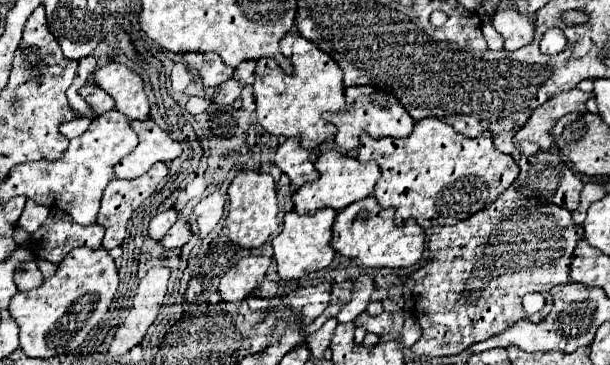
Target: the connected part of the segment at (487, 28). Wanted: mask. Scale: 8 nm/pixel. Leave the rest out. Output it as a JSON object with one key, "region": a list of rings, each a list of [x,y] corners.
{"region":[[[486,22],[486,24],[482,26],[482,34],[484,34],[486,42],[488,42],[488,48],[492,48],[492,50],[504,50],[504,40],[502,40],[500,34],[492,28],[490,22]]]}

